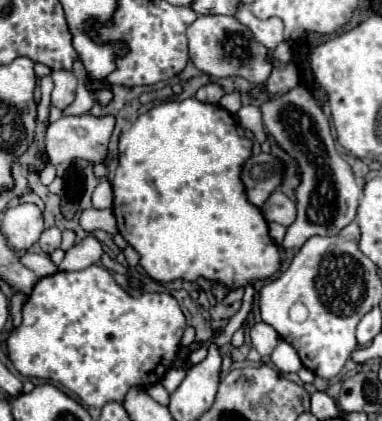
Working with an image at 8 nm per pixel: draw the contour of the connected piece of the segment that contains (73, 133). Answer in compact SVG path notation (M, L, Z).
M92 115L60 117L58 121L50 123L44 131L48 161L52 165L60 165L72 159L84 159L84 161L94 163L94 173L98 177L106 177L104 157L108 153L108 141L110 141L112 131L114 131L114 117L92 117Z

